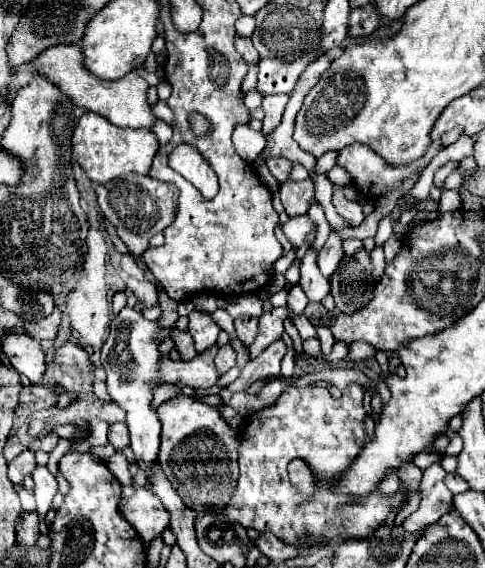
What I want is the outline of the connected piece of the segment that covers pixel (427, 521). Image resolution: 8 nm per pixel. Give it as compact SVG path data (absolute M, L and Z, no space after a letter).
M440 463L430 465L430 469L424 469L424 477L420 483L422 503L416 513L412 513L404 523L402 529L408 533L416 533L418 529L424 529L432 523L436 523L444 513L452 509L452 493L444 485L446 471Z

